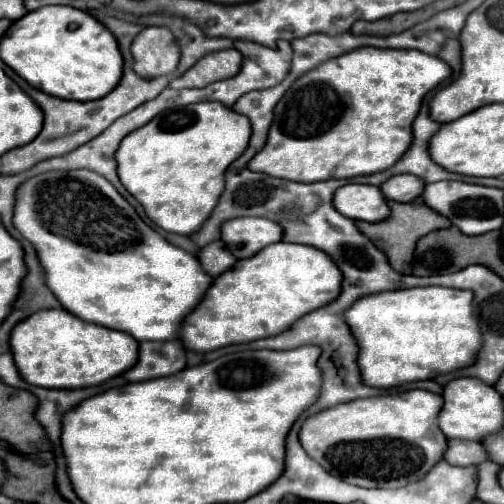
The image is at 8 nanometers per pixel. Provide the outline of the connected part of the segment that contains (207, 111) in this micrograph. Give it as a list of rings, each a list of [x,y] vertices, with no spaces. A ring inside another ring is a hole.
[[[201,101],[169,109],[145,127],[131,131],[115,151],[123,187],[143,205],[147,217],[169,233],[191,235],[209,217],[221,189],[225,169],[249,143],[249,119],[217,101]]]

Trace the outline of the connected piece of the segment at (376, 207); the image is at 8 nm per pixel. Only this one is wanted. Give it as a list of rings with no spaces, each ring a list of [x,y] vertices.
[[[343,185],[333,195],[333,205],[339,213],[361,221],[381,221],[389,215],[389,207],[373,185]]]

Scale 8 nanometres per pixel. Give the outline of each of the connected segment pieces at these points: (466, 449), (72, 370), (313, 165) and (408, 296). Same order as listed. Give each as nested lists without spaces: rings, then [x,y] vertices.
[[[447,439],[445,461],[451,465],[477,465],[485,461],[485,449],[477,441],[461,441],[461,439]]]
[[[43,309],[21,323],[9,335],[11,353],[21,379],[47,389],[79,389],[99,385],[121,375],[137,363],[137,341],[127,333],[81,321],[65,309]]]
[[[359,47],[345,55],[327,59],[315,69],[303,73],[293,83],[293,93],[289,87],[289,91],[281,97],[273,111],[273,123],[269,127],[265,147],[247,163],[247,167],[251,171],[299,183],[379,173],[405,153],[409,147],[409,125],[413,123],[413,113],[421,107],[423,97],[449,75],[449,65],[445,65],[439,57],[415,49]]]
[[[411,287],[411,289],[395,289],[381,291],[373,295],[359,297],[345,313],[345,323],[353,333],[353,339],[359,347],[357,365],[361,371],[361,381],[367,387],[391,389],[411,381],[433,379],[437,375],[445,375],[457,371],[469,361],[473,361],[473,353],[477,353],[481,345],[479,335],[479,319],[473,313],[473,293],[447,289],[447,287]]]

